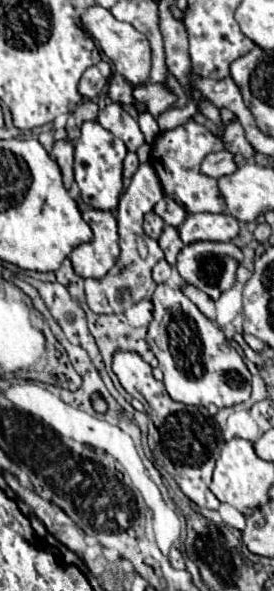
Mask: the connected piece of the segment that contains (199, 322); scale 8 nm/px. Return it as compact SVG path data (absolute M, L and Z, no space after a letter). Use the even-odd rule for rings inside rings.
M159 284L151 300L155 310L147 332L147 342L165 374L163 382L169 396L175 402L203 408L209 404L225 408L249 400L251 374L243 358L227 342L221 328L211 324L209 318L205 318L179 288Z

